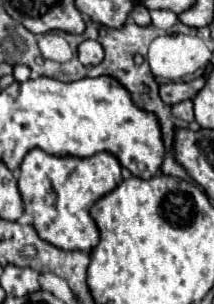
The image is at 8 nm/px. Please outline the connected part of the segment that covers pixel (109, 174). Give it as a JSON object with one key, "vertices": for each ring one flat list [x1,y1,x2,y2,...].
{"vertices":[[31,149,21,167,19,167,19,193,23,197,25,211,33,217,33,227,37,229,39,237,53,243,55,247,67,249,67,251,85,251,89,253,99,243,99,229,91,217,91,207,97,199,113,191,121,183,121,163,115,155,101,151,91,157,55,157,41,149]]}

